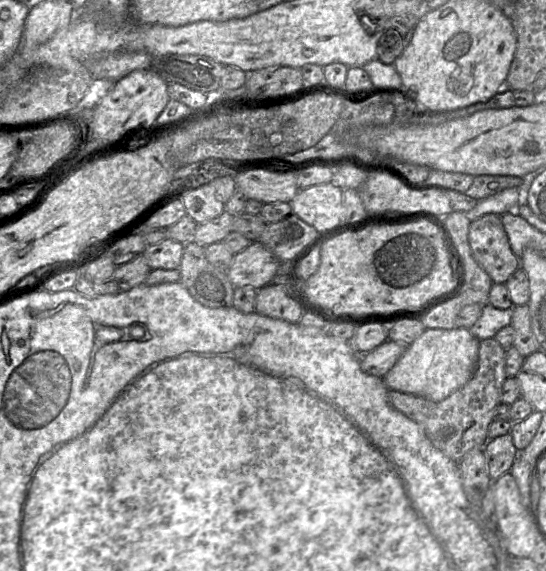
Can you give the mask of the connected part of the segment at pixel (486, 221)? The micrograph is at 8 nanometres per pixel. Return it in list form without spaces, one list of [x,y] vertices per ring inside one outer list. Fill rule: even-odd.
[[[486,214],[471,221],[468,234],[472,255],[495,284],[506,284],[520,267],[511,249],[501,215]]]

